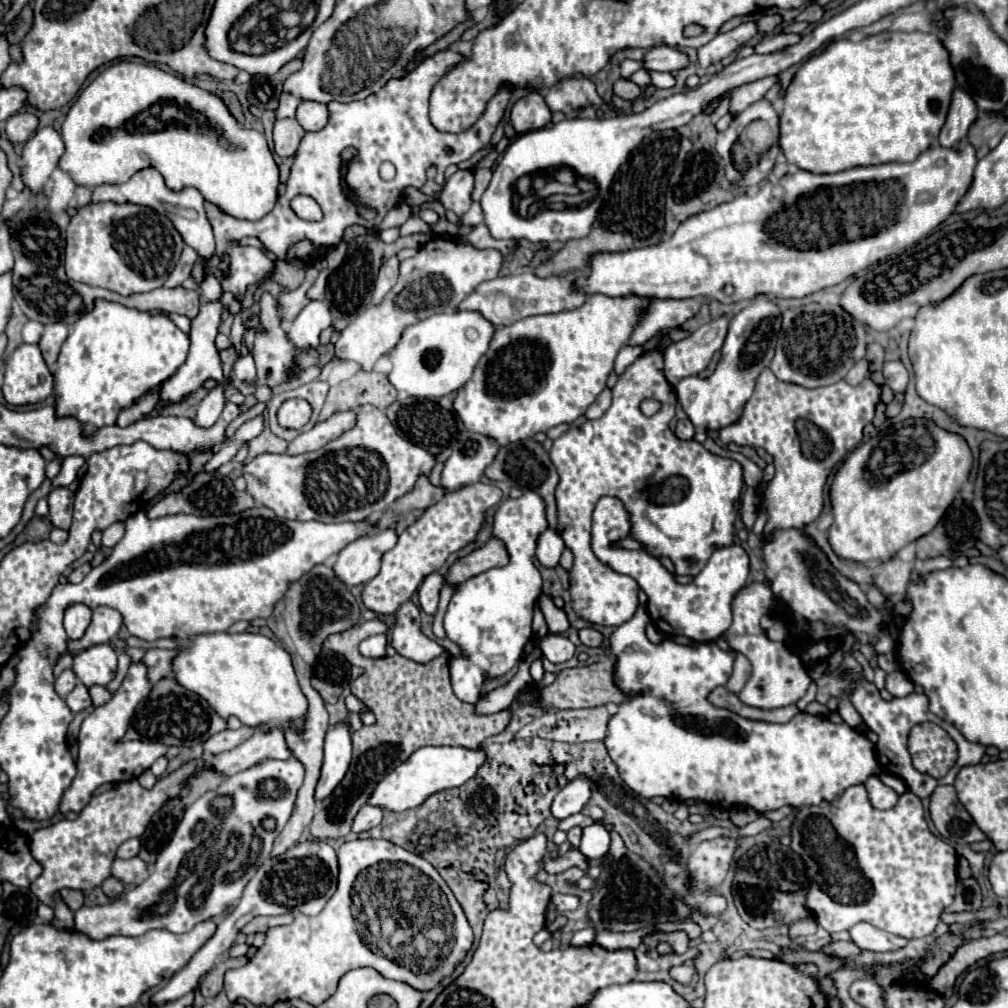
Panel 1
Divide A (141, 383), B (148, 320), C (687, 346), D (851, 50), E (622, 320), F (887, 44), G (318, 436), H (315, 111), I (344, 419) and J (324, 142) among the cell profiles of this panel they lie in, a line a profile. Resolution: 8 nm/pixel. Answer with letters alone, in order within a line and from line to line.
A B
C
D F
E
G I
H
J

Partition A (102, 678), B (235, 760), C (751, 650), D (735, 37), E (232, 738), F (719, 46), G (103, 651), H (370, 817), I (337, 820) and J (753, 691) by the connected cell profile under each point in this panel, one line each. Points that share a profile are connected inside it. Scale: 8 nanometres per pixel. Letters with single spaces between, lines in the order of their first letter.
A G
B
C J
D F
E
H
I

